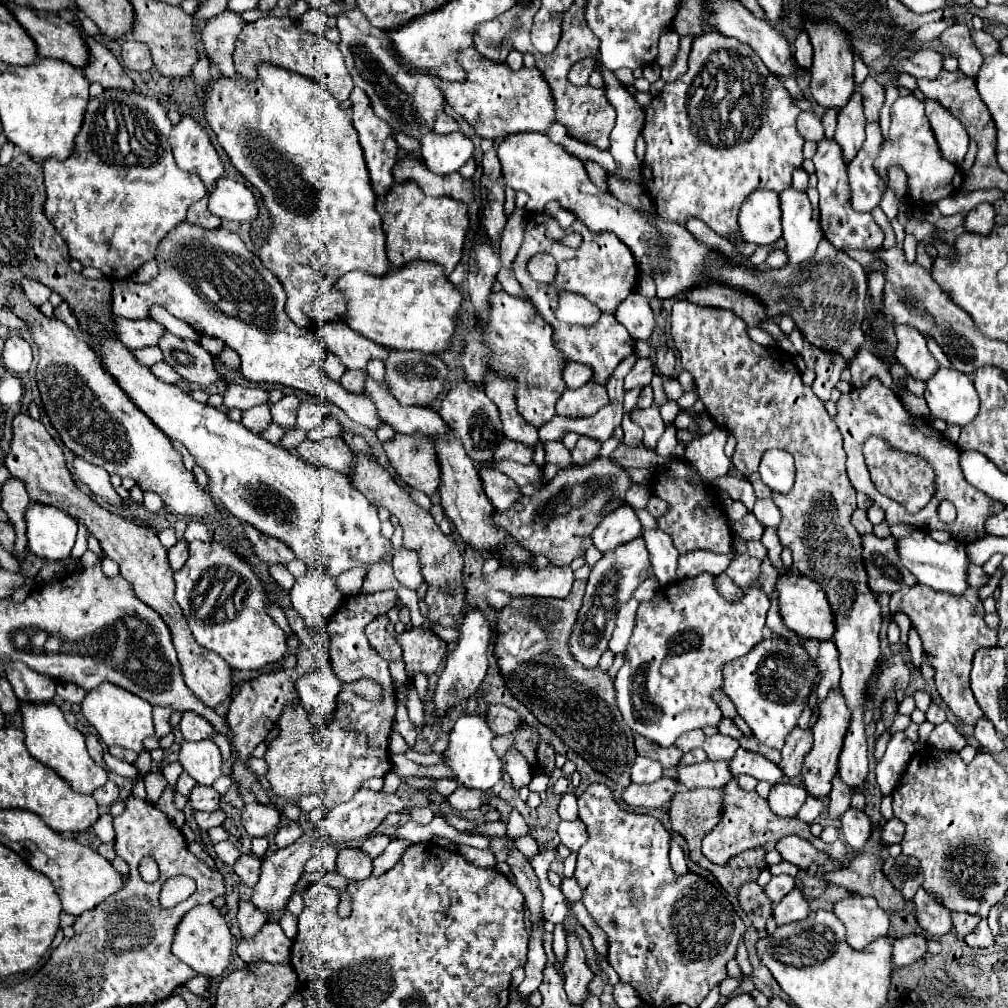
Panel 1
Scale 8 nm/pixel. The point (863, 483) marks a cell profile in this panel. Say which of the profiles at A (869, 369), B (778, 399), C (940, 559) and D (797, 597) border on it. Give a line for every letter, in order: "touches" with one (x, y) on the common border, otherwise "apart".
A: touches (879, 381)
B: touches (845, 453)
C: touches (958, 540)
D: apart

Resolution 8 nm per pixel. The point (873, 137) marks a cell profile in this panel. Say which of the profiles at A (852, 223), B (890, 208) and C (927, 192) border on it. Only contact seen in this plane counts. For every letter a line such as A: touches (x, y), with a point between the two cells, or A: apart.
A: touches (849, 193)
B: touches (882, 197)
C: touches (875, 158)

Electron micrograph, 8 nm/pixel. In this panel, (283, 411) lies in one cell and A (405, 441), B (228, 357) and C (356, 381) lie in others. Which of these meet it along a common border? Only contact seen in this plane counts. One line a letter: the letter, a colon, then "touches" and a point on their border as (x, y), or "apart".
A: apart
B: apart
C: apart

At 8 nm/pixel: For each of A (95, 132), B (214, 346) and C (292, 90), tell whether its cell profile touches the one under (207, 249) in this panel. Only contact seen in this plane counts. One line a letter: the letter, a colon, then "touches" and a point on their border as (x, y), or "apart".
A: touches (165, 237)
B: touches (216, 337)
C: touches (285, 293)

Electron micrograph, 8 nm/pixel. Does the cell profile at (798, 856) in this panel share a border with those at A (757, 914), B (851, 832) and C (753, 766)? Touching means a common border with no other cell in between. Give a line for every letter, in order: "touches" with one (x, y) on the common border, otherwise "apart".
A: apart
B: apart
C: apart

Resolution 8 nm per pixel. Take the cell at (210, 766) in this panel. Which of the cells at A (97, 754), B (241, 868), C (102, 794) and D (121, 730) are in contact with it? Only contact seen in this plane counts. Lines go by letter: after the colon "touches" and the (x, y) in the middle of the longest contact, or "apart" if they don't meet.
A: apart
B: apart
C: apart
D: apart

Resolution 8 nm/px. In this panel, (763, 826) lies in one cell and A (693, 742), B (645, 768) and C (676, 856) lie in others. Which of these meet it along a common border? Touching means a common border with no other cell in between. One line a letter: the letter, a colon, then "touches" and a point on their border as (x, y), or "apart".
A: apart
B: apart
C: apart

